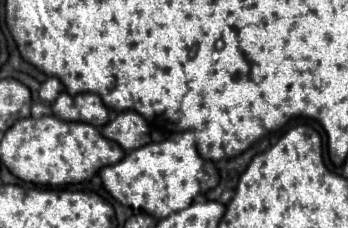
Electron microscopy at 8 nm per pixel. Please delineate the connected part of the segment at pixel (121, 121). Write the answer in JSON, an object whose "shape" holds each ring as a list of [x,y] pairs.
{"shape":[[[132,110],[118,112],[116,118],[110,120],[102,128],[102,134],[108,140],[118,142],[126,152],[134,150],[134,148],[140,148],[140,146],[150,142],[146,120],[138,112],[132,112]]]}

